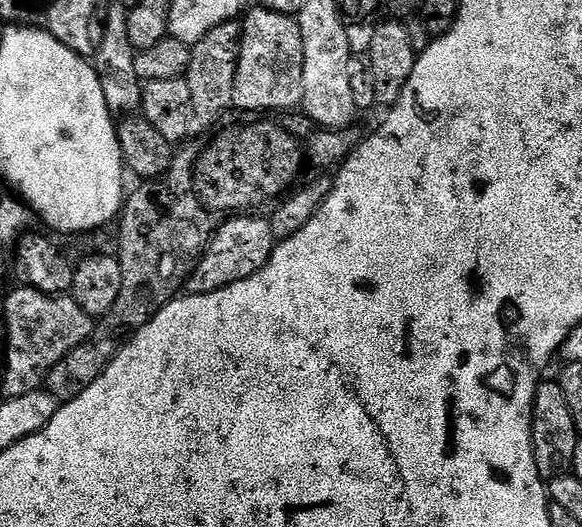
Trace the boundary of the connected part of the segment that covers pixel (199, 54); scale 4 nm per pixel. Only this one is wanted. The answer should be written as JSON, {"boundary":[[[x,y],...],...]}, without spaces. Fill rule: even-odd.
{"boundary":[[[237,21],[215,25],[211,33],[207,33],[199,42],[192,44],[189,68],[186,69],[183,78],[187,81],[187,85],[191,85],[194,136],[205,134],[224,116],[221,114],[225,110],[233,107],[235,73],[241,52],[241,28],[242,24]]]}

